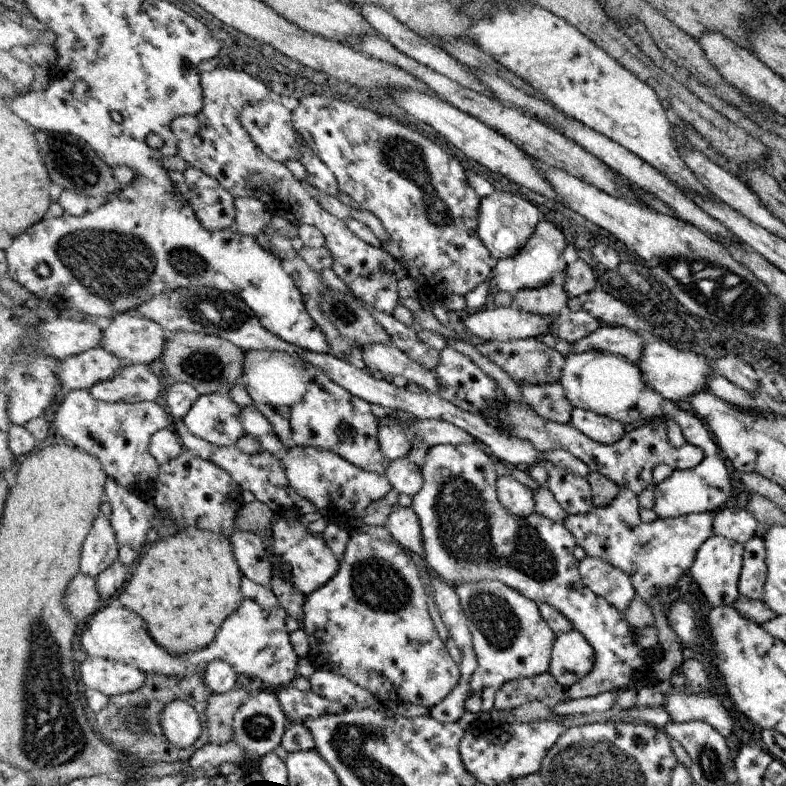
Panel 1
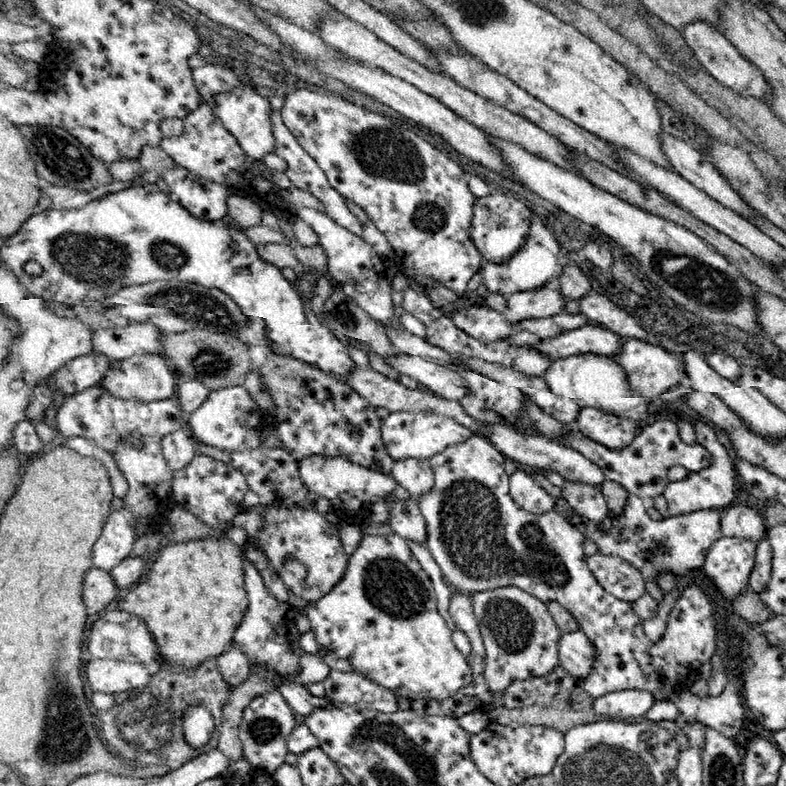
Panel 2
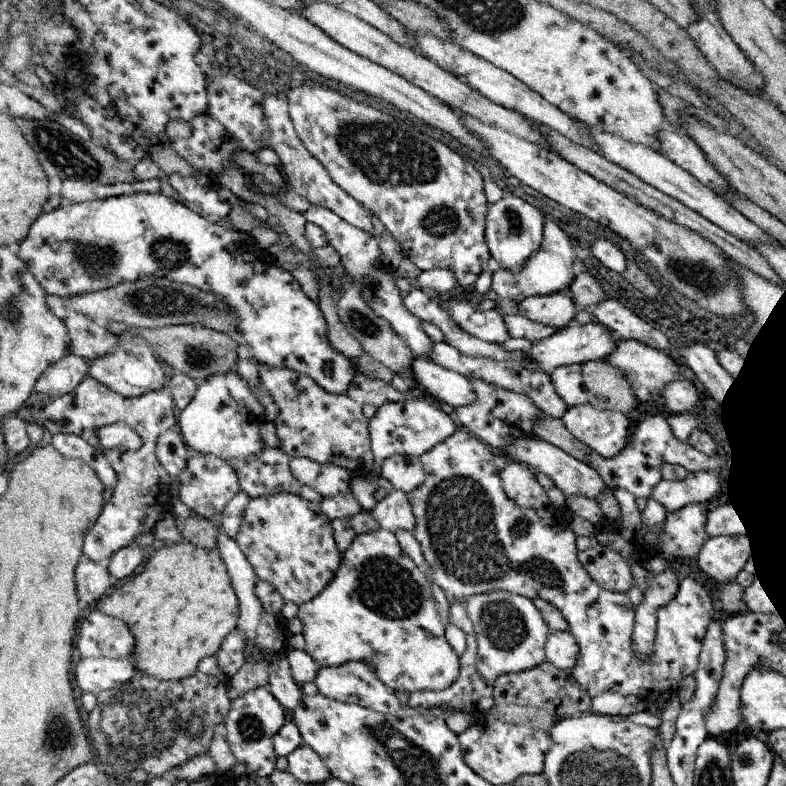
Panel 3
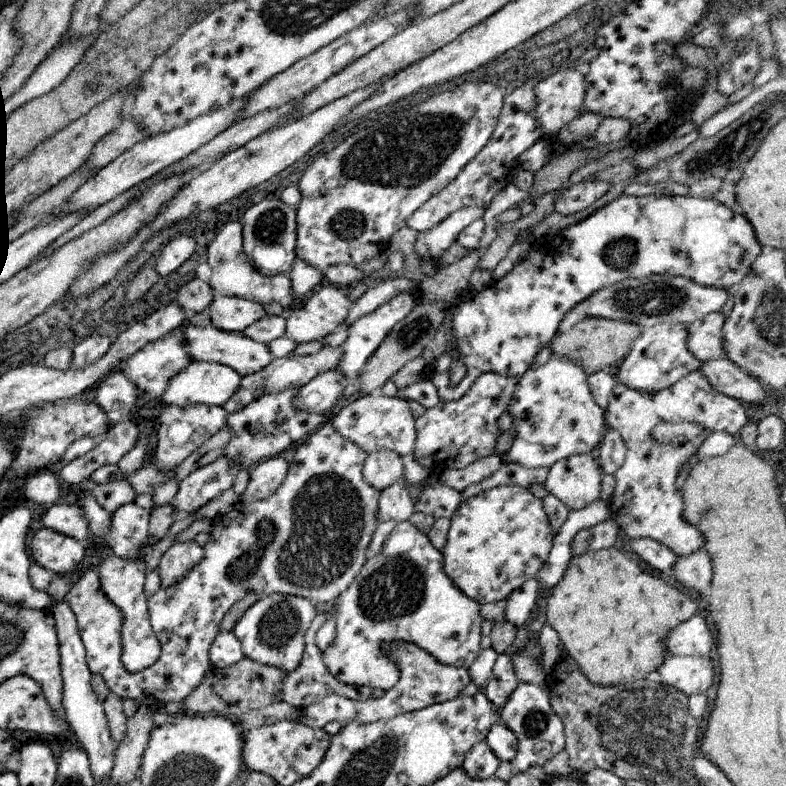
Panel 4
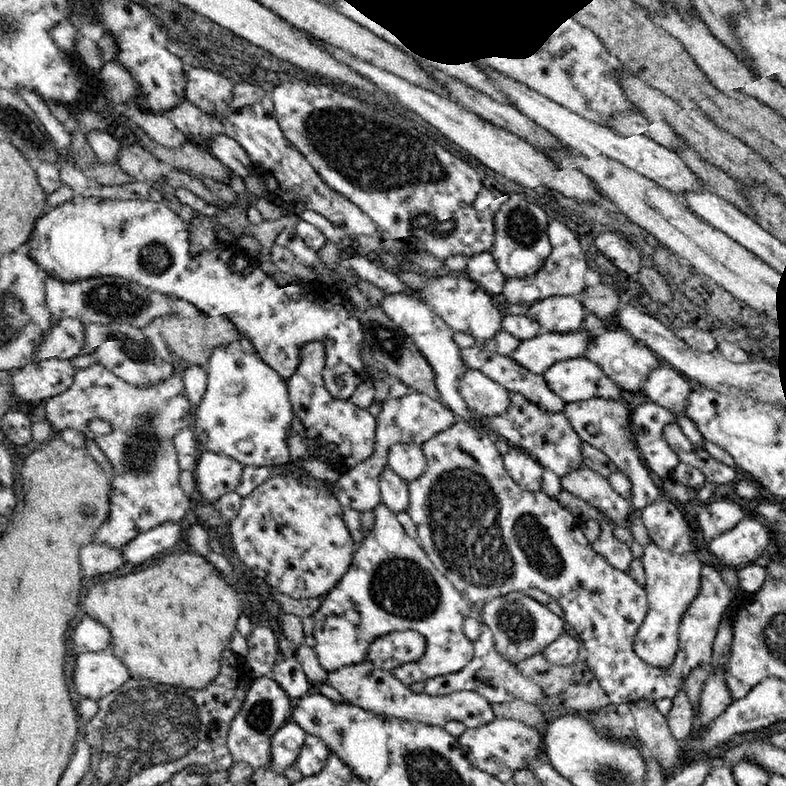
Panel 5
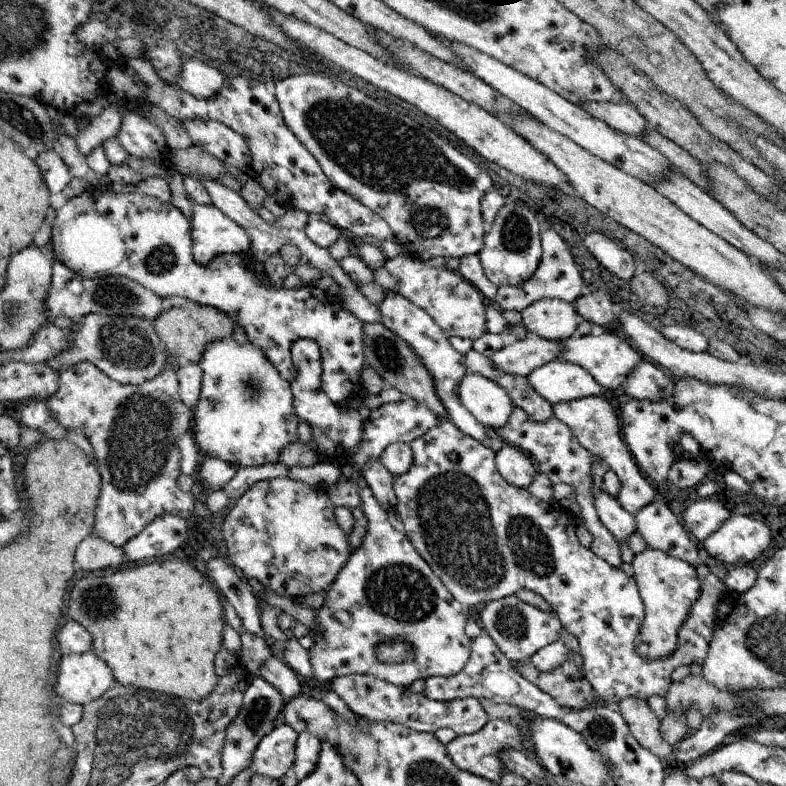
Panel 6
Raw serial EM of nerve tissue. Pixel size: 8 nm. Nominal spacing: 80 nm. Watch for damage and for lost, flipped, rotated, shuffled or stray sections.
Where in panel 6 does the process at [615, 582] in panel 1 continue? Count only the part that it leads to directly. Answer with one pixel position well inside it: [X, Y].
[555, 450]

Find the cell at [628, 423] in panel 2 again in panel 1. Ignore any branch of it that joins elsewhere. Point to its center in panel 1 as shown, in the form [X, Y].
[603, 430]

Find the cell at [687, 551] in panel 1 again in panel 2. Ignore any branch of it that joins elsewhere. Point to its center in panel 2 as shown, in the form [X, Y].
[679, 544]

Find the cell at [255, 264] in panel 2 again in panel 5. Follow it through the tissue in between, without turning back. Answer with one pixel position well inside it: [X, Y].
[147, 242]

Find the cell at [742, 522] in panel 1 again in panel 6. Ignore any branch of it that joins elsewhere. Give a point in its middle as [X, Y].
[704, 518]

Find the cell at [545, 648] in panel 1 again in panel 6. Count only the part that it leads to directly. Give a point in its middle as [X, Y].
[520, 630]

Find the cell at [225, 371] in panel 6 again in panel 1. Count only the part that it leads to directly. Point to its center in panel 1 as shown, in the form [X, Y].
[216, 419]

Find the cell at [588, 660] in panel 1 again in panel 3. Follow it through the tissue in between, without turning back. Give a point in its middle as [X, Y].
[562, 650]

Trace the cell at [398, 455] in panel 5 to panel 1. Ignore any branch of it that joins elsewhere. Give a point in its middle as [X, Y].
[407, 478]

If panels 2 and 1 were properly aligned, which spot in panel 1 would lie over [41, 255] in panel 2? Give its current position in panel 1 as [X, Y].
[51, 256]

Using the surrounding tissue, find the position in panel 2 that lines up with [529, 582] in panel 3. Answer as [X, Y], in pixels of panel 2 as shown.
[539, 583]

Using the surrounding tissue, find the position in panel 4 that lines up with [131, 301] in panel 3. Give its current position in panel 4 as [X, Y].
[654, 301]

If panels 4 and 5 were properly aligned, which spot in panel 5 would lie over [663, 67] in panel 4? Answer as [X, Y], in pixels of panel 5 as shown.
[115, 69]

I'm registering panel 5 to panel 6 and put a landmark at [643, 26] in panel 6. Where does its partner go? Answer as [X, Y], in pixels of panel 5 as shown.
[636, 28]

